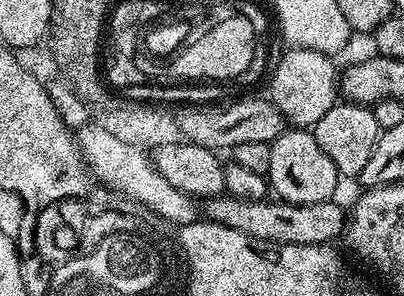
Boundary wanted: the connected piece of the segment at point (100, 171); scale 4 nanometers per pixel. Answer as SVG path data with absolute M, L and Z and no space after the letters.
M103 124L84 125L78 129L78 144L80 156L84 158L91 176L96 177L104 185L117 189L124 197L145 205L156 217L169 221L173 227L188 225L197 220L198 207L187 193L178 191L178 187L170 187L170 183L159 173L151 156L138 147L130 147L130 143L122 143L110 131L106 131Z

